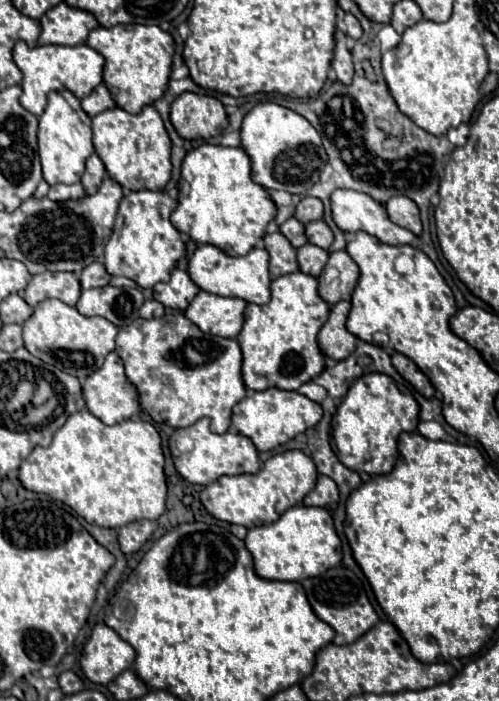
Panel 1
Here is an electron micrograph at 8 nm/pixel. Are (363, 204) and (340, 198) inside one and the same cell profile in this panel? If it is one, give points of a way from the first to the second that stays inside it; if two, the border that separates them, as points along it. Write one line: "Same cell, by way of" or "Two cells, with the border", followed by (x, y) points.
Same cell, by way of (351, 202)

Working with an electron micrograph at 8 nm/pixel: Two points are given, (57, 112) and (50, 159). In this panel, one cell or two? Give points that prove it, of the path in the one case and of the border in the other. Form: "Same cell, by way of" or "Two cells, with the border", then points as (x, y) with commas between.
Same cell, by way of (49, 135)

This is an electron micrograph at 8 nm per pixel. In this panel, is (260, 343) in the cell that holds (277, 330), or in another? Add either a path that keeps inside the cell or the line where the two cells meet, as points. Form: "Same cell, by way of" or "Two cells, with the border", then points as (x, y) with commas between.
Same cell, by way of (268, 339)

